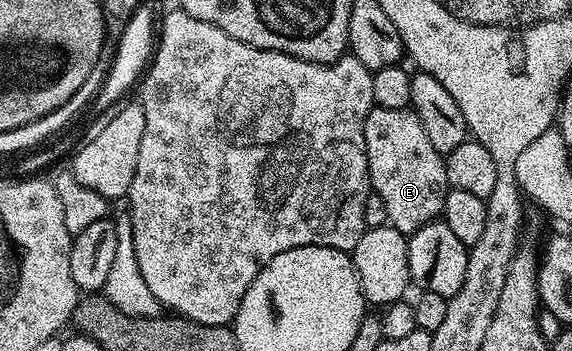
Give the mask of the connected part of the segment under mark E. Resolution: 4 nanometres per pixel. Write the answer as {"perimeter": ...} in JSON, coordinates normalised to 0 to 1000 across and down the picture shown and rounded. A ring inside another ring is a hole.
{"perimeter":[[[656,302],[643,319],[636,353],[636,410],[643,444],[647,524],[657,564],[668,573],[675,595],[680,641],[712,672],[726,667],[741,638],[760,630],[771,613],[787,516],[780,499],[780,453],[762,422],[755,422],[748,385],[741,379],[741,353],[726,330],[722,311],[671,308]]]}

